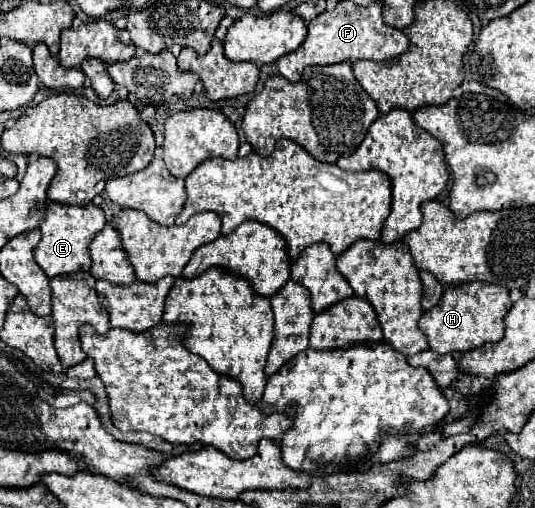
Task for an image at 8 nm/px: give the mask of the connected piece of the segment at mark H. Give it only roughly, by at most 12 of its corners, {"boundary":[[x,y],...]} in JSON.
{"boundary":[[448,286],[420,318],[430,350],[468,352],[504,336],[510,292]]}

